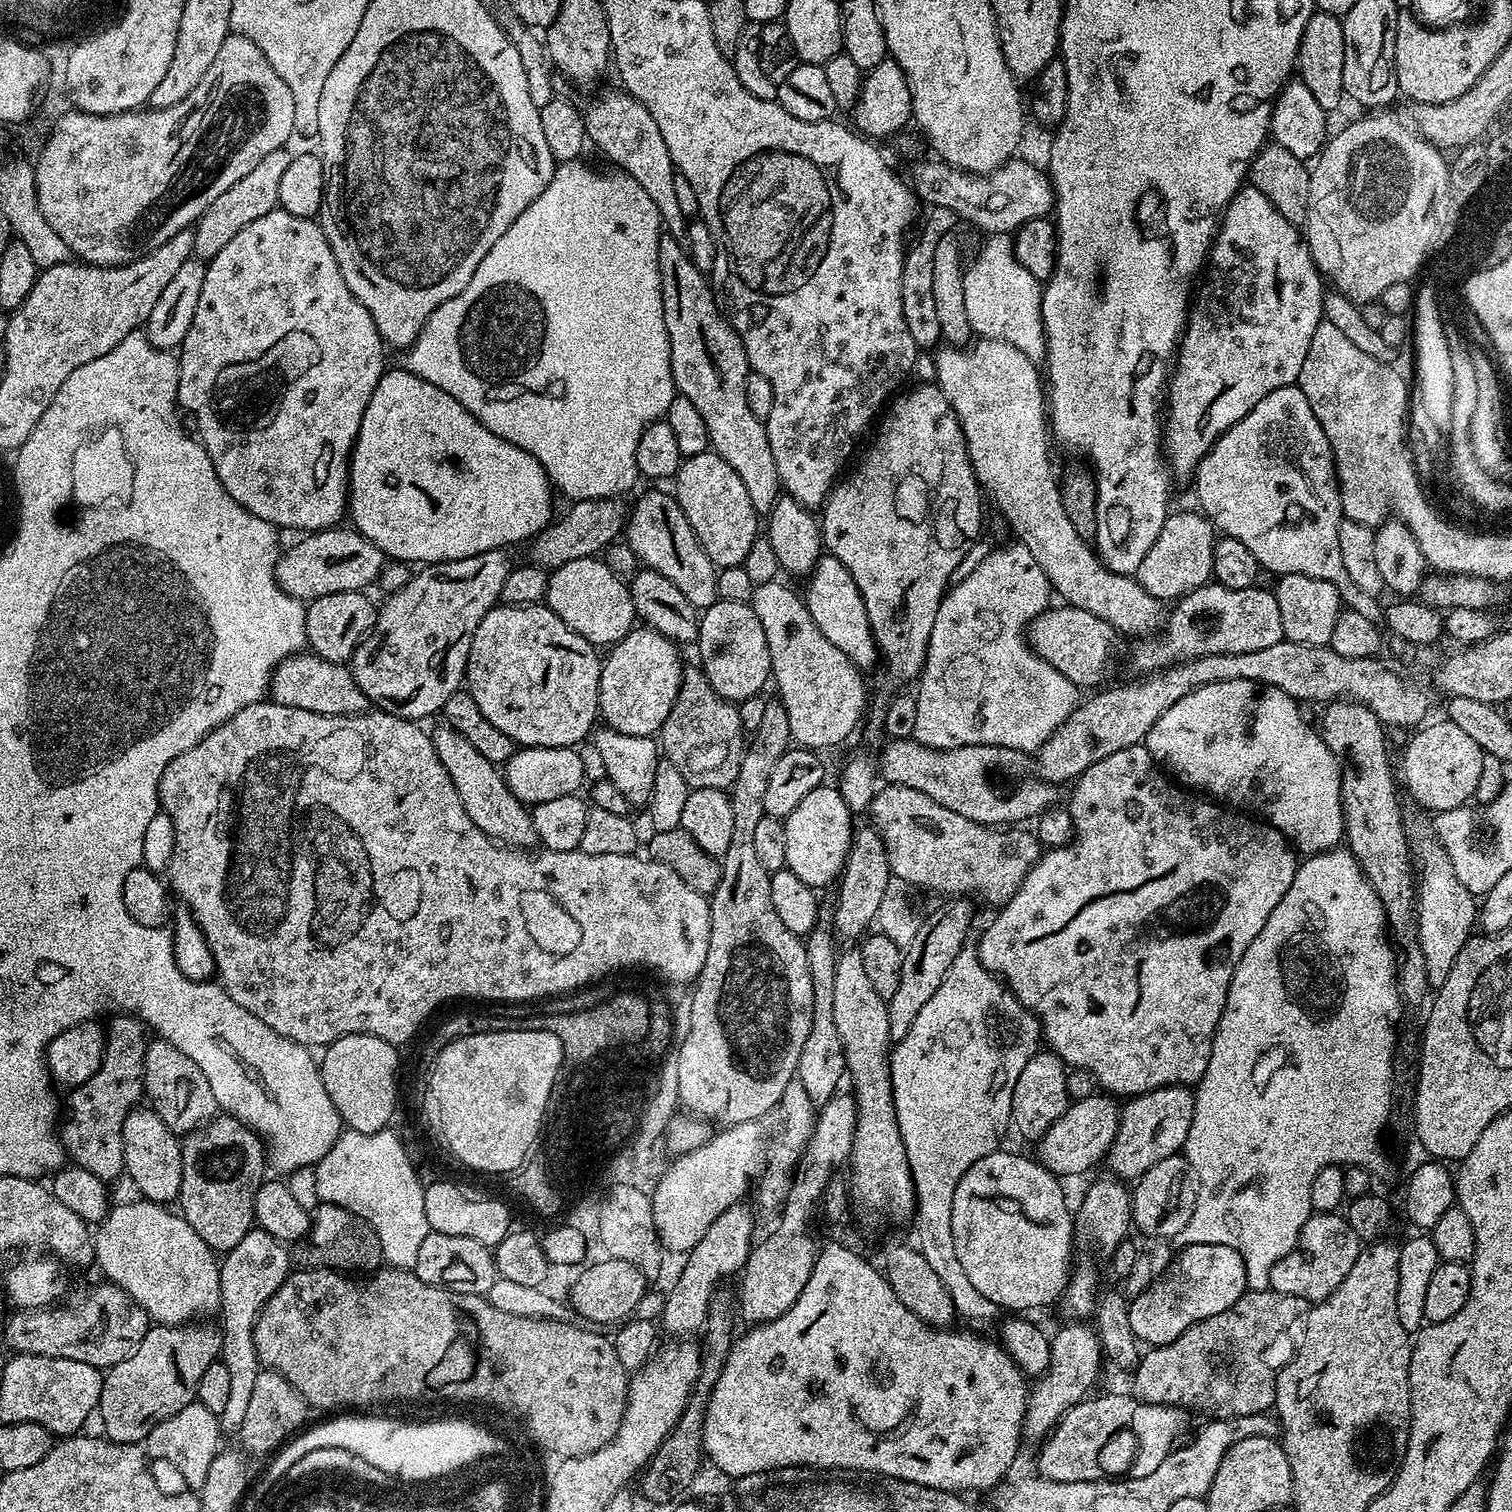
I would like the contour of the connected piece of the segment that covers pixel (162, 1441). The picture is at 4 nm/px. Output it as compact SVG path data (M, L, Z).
M194 1402L178 1410L178 1414L158 1422L158 1426L154 1426L154 1430L150 1430L142 1442L142 1447L153 1461L165 1460L189 1484L185 1484L189 1489L199 1490L206 1482L206 1474L210 1474L210 1462L214 1462L216 1453L221 1451L220 1440L222 1433L219 1415L206 1410L206 1406L199 1402Z

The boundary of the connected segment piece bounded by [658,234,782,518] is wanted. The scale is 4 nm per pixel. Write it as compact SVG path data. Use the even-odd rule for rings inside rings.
M669 234L661 235L658 242L658 270L660 271L660 285L662 286L662 310L666 318L666 334L670 342L670 360L672 362L672 381L676 383L676 391L679 395L690 398L690 402L694 402L694 406L698 406L698 410L702 414L702 418L706 422L708 430L708 442L711 451L716 452L726 462L730 462L730 466L734 466L734 474L738 474L738 478L742 478L742 486L746 486L746 494L750 494L750 502L754 506L754 510L764 518L772 515L774 506L780 500L782 495L782 485L780 483L780 475L778 474L778 466L774 466L774 454L770 454L770 438L768 437L768 429L765 421L754 418L754 413L750 411L750 406L746 406L746 378L750 371L748 359L746 358L746 350L742 346L740 336L736 329L726 319L725 313L718 307L718 296L708 285L709 277L705 273L698 270L698 266L694 266L691 256L688 254L687 248L679 245L679 242Z

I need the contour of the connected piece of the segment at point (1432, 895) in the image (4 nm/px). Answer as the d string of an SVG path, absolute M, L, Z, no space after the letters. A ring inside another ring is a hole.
M1424 840L1420 844L1421 864L1418 864L1418 911L1414 916L1414 940L1422 950L1428 983L1433 989L1439 990L1446 978L1450 978L1450 970L1454 970L1454 962L1462 946L1466 946L1477 927L1478 900L1464 889L1462 882L1458 882L1443 844L1432 840Z

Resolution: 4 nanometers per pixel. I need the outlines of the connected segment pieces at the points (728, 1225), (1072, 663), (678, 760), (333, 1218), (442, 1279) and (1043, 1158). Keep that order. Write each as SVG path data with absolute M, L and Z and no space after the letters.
M737 1202L732 1205L732 1207L727 1208L722 1215L720 1215L719 1218L717 1218L710 1227L704 1231L704 1234L702 1236L702 1242L698 1242L698 1246L694 1246L691 1250L691 1252L687 1253L686 1259L688 1260L684 1264L684 1269L680 1272L680 1277L676 1280L676 1285L673 1286L672 1289L668 1292L668 1297L664 1300L664 1324L662 1320L662 1328L664 1331L664 1328L668 1332L673 1332L674 1335L676 1335L676 1338L684 1338L687 1337L689 1334L688 1332L696 1332L699 1333L701 1329L705 1327L706 1321L709 1319L710 1311L708 1312L708 1307L712 1304L712 1291L715 1290L716 1287L719 1286L720 1283L723 1282L724 1279L727 1278L727 1276L735 1277L737 1273L741 1271L744 1267L744 1263L748 1260L748 1254L752 1250L752 1246L754 1243L754 1235L752 1236L752 1212L748 1208L743 1208L743 1203Z
M1055 606L1049 607L1047 610L1040 613L1032 619L1032 623L1028 625L1026 629L1026 639L1032 646L1032 651L1037 652L1046 662L1050 662L1054 666L1054 670L1058 670L1058 674L1062 674L1068 679L1068 681L1076 685L1077 689L1084 690L1084 688L1095 689L1097 686L1095 684L1100 684L1104 680L1104 671L1108 668L1108 659L1112 656L1112 643L1118 639L1118 633L1115 628L1111 628L1106 622L1102 622L1102 618L1094 618L1094 614L1090 614L1086 610L1078 610L1077 608L1071 606L1059 606L1060 608L1055 608Z
M685 667L678 698L658 733L663 759L682 770L682 778L686 778L689 789L728 790L738 778L740 763L746 755L744 736L746 730L742 726L739 707L733 701L723 700L699 667Z
M326 1203L316 1208L307 1236L291 1245L290 1256L301 1269L331 1268L348 1274L372 1274L385 1263L382 1242L368 1222L342 1206Z
M431 1230L426 1238L422 1238L422 1246L418 1246L418 1262L414 1271L422 1282L435 1288L444 1288L447 1292L457 1292L459 1296L484 1296L498 1277L493 1249L487 1248L482 1242L474 1242L474 1238L462 1238L458 1234L438 1234Z
M1095 1094L1069 1103L1067 1110L1049 1126L1046 1134L1040 1137L1038 1141L1038 1147L1040 1147L1039 1163L1043 1164L1057 1178L1080 1176L1083 1172L1090 1171L1099 1160L1101 1163L1108 1153L1112 1151L1112 1143L1116 1137L1117 1130L1120 1129L1120 1110L1121 1105L1108 1094Z

